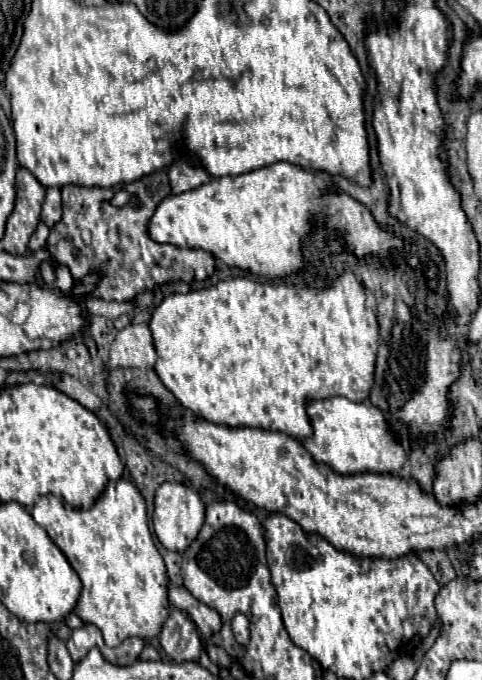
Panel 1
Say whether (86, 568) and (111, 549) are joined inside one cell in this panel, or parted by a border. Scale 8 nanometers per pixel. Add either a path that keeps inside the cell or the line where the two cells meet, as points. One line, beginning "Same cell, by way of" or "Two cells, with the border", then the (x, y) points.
Same cell, by way of (96, 555)

